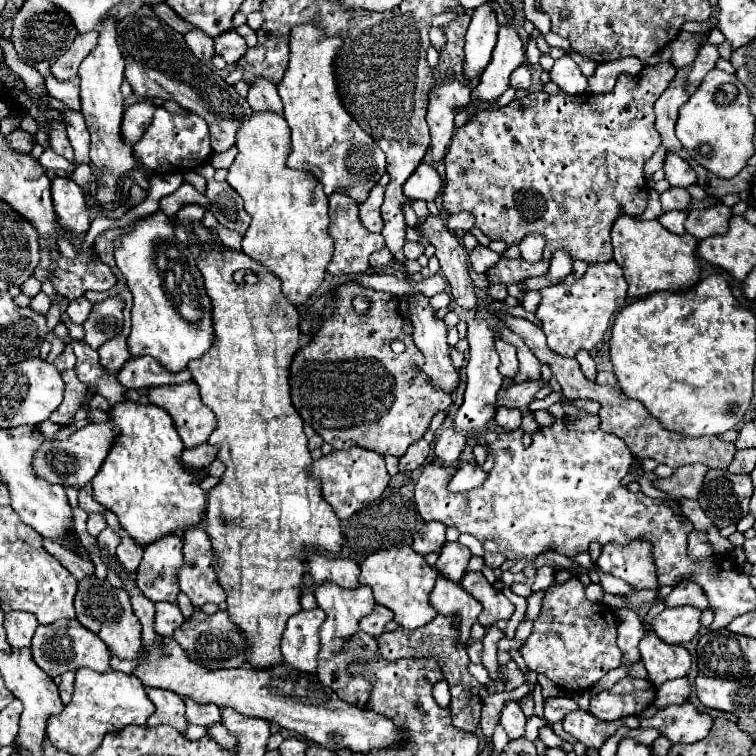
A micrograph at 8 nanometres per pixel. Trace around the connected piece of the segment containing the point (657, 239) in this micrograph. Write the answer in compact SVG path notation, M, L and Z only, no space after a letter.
M620 216L612 226L612 250L614 250L614 262L624 270L624 278L628 282L628 296L640 298L648 296L652 292L660 290L678 290L684 286L694 286L700 280L700 268L696 264L696 244L698 240L690 234L672 234L668 232L660 220L640 220L636 216Z

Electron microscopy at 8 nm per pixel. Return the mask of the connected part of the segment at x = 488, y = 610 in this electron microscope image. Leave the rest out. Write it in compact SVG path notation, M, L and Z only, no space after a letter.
M466 572L466 576L460 580L460 586L484 606L482 614L478 616L478 622L484 628L490 628L498 620L514 614L514 604L502 592L498 592L482 572Z

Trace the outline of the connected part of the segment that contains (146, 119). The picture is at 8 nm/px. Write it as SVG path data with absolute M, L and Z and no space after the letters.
M142 100L126 108L124 120L122 120L122 142L128 146L134 146L150 126L154 116L154 104L150 100Z

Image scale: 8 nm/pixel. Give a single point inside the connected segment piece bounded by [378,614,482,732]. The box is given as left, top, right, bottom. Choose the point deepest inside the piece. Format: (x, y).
(437, 640)

